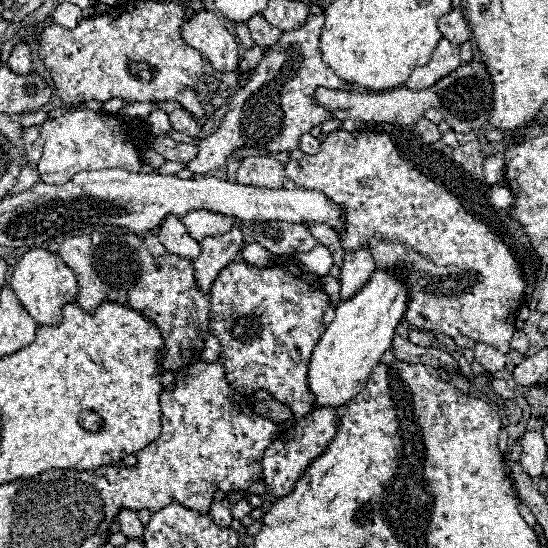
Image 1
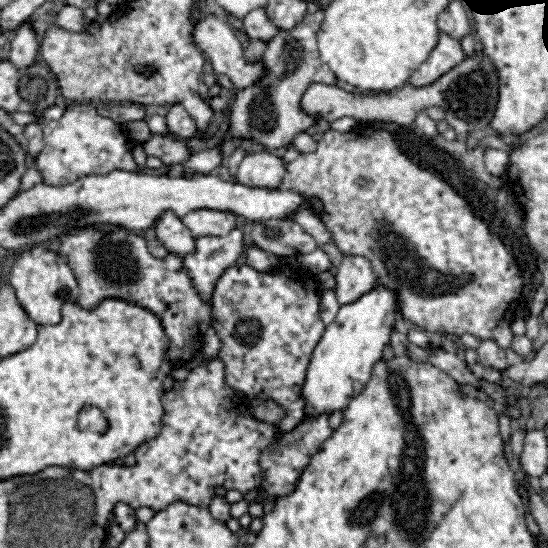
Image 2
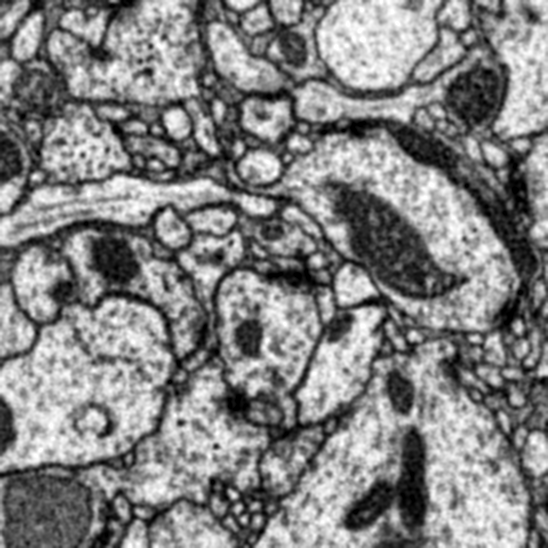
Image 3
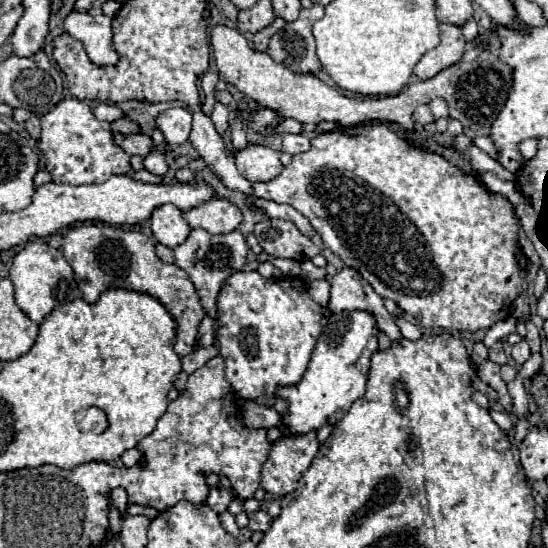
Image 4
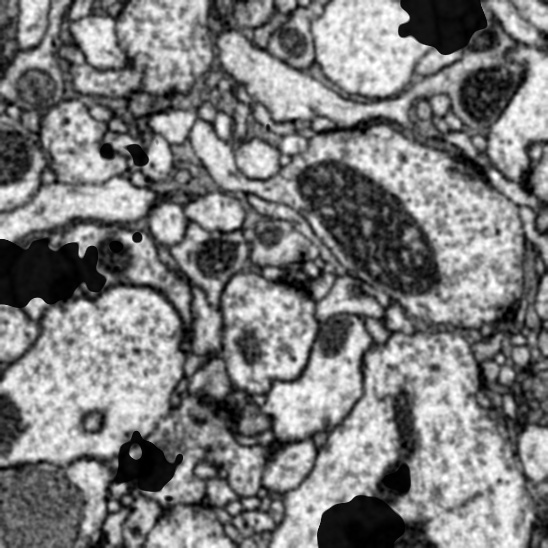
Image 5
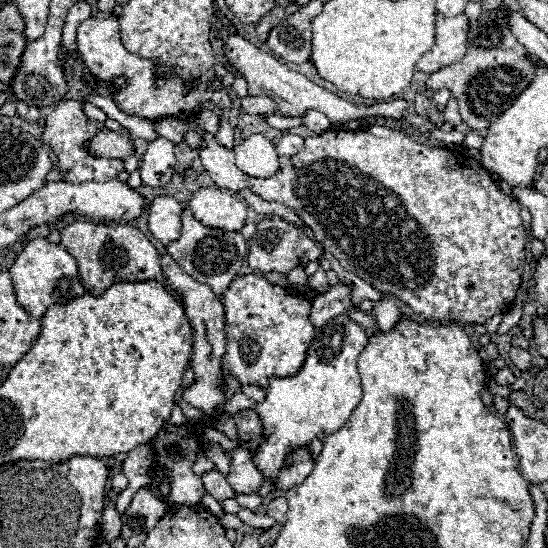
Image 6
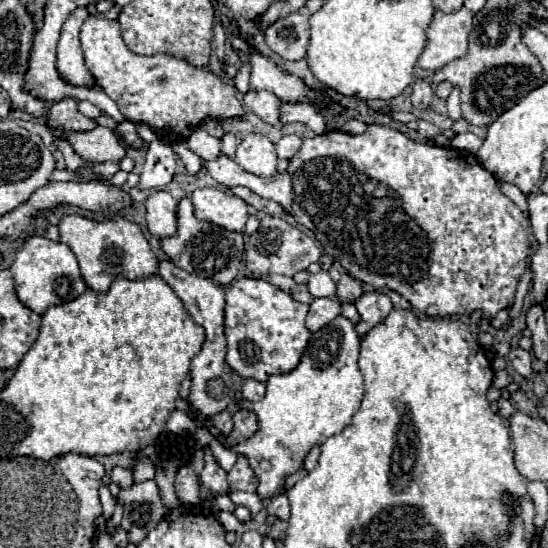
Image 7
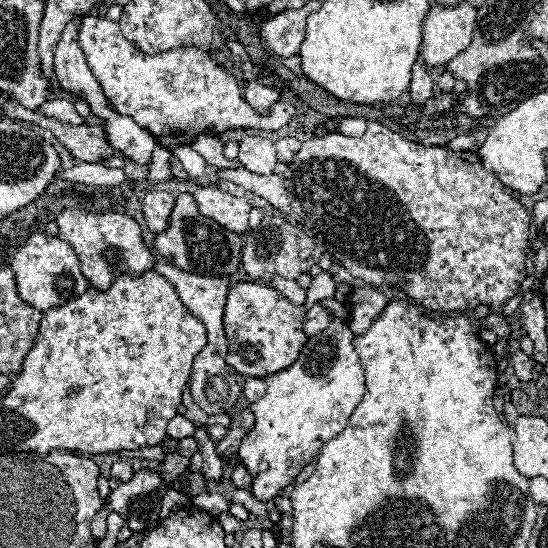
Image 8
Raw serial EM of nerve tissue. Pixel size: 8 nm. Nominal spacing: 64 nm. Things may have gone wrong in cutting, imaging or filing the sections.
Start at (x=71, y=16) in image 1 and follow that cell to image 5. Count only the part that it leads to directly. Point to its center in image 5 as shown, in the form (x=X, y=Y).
(x=96, y=35)

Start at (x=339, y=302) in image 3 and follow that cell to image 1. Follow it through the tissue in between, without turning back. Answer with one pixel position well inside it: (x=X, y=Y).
(x=358, y=268)

